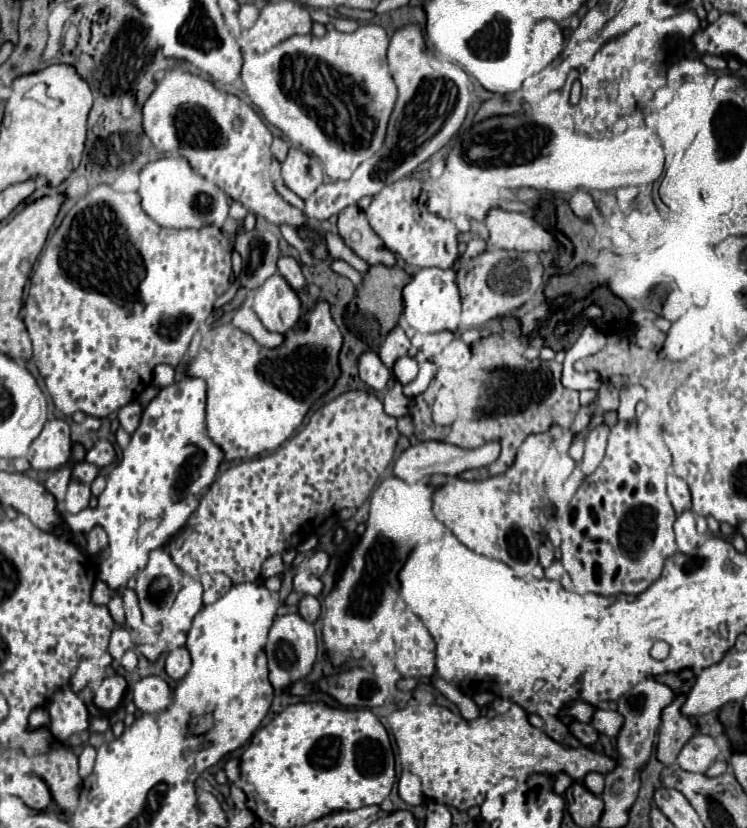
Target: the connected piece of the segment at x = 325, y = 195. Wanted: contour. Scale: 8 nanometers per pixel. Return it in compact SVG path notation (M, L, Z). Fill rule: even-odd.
M406 25L392 35L388 47L388 67L398 87L398 101L388 123L384 147L376 153L376 157L364 161L352 179L320 185L314 195L306 199L304 215L308 219L326 221L346 207L356 205L362 197L376 195L384 185L416 171L434 153L444 149L462 129L470 105L470 77L458 65L448 61L444 65L428 55L424 31L418 25Z

